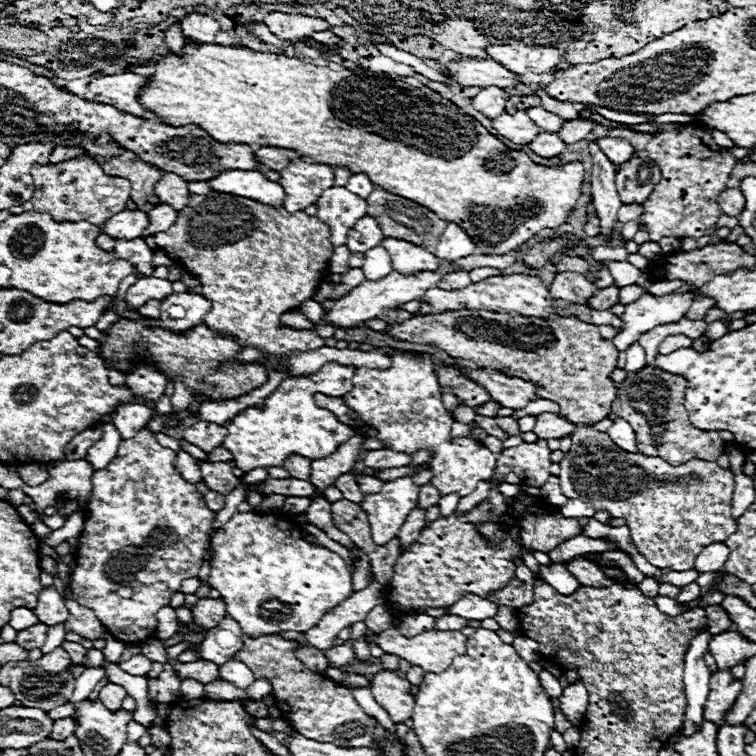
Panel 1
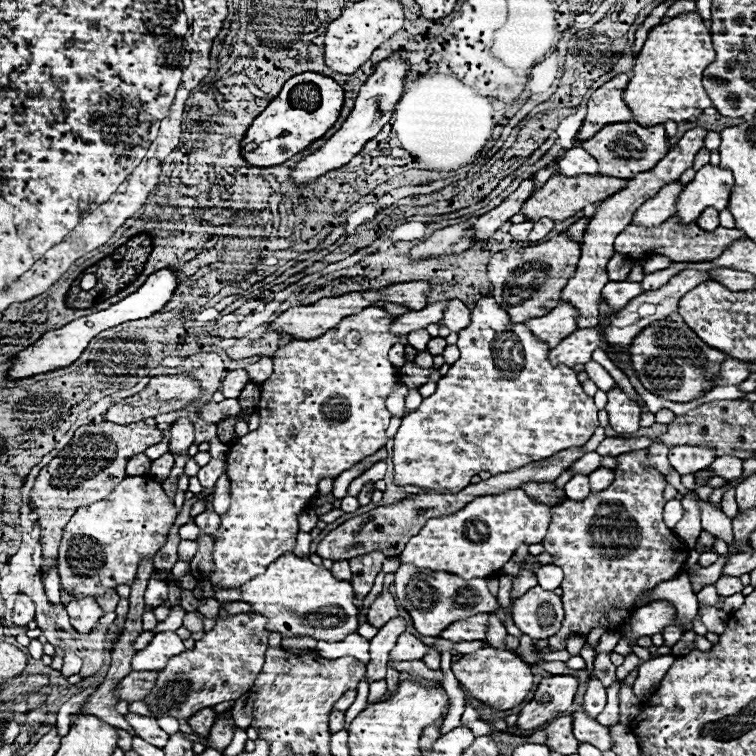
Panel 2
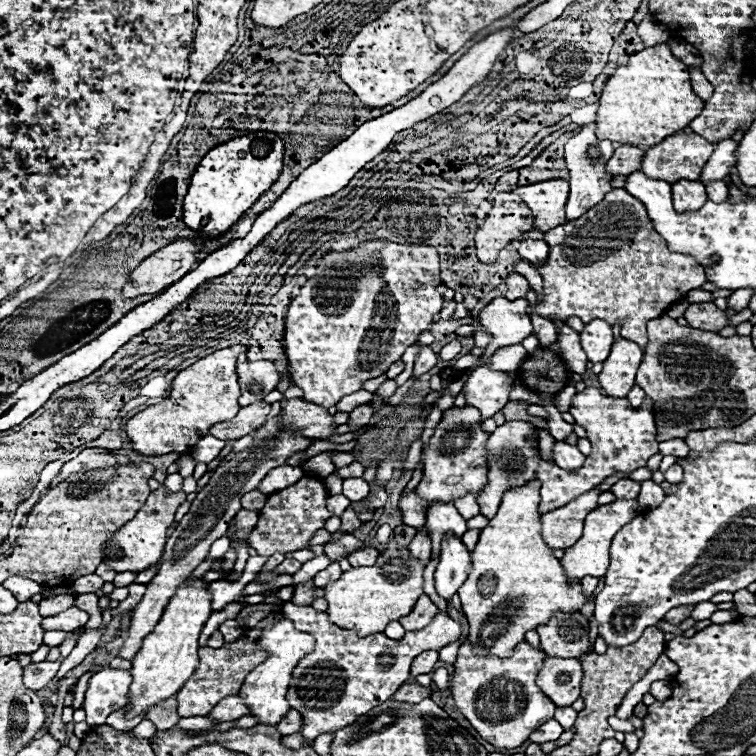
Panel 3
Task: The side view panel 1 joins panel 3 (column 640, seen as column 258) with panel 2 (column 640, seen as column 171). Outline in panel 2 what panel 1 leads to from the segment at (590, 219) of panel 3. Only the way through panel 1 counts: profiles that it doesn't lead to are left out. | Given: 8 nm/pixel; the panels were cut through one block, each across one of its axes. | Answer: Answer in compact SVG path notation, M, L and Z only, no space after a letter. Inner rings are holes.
M668 218L658 228L640 228L640 226L630 224L622 234L618 234L618 238L614 242L614 248L616 248L616 252L628 254L634 260L646 258L646 256L654 254L656 250L660 250L672 262L700 262L700 260L718 258L728 246L732 246L736 240L742 240L742 238L746 238L746 234L742 234L742 230L738 230L738 228L718 226L714 232L704 232L696 224L682 226L682 224L678 224L676 218Z

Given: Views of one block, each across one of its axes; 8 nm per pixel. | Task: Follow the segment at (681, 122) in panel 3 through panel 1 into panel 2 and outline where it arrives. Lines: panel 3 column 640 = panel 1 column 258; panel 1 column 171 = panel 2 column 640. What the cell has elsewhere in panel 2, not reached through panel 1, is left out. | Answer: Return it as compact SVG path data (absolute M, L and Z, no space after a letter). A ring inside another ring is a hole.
M698 12L680 14L650 30L634 66L634 76L626 88L626 104L640 126L656 126L668 120L684 122L700 116L712 102L702 88L702 72L716 60L708 22Z

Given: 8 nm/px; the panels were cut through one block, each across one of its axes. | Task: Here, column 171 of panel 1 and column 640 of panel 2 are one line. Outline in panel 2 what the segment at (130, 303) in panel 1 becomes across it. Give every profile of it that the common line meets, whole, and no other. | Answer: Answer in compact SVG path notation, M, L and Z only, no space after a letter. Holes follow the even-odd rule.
M624 280L624 282L608 282L608 284L604 286L604 290L602 290L602 296L606 298L606 302L612 304L612 308L620 310L620 308L624 308L632 298L636 298L636 296L642 294L642 292L646 292L646 290L642 288L640 282L628 282L628 280Z

